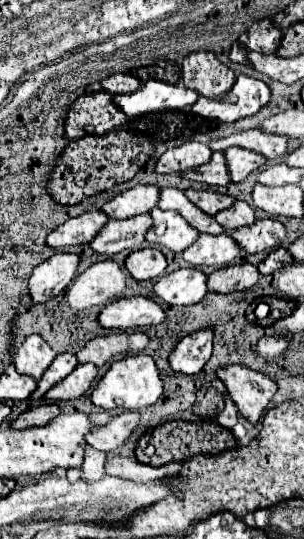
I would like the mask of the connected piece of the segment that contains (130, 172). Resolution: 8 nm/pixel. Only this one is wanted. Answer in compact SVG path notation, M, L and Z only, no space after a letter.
M110 131L106 135L86 135L82 139L74 139L62 151L52 177L48 181L48 193L56 203L74 205L84 201L90 195L112 189L116 183L130 181L152 157L154 145L140 133L132 131Z

